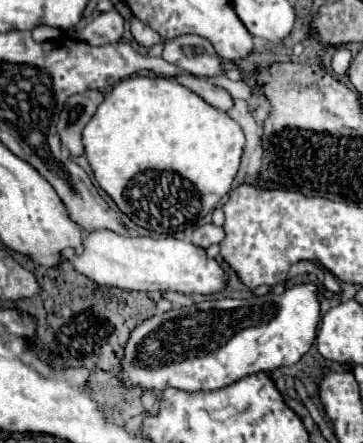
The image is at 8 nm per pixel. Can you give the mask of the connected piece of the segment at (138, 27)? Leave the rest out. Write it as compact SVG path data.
M130 19L130 31L132 31L134 39L144 47L152 47L152 45L160 43L160 35L154 29L150 29L148 25L144 25L142 21L138 21L138 19Z

